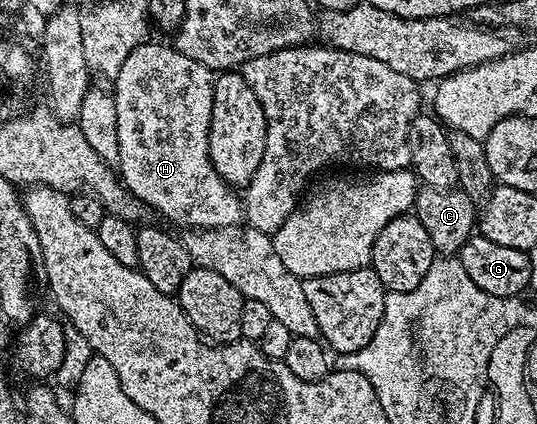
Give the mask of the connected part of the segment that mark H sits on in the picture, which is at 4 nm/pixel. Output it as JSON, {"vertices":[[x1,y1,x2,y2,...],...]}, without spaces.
{"vertices":[[147,41,142,43,132,53,128,53,128,61,120,65,120,73,112,80,112,94,116,101,116,133,120,140,120,161,117,165,120,178,127,191,134,198,139,199,147,208,155,207,162,215,167,215,176,223,183,223,186,229,205,229,208,227,238,227,244,219,244,203,239,192,230,184,222,180,222,175,216,173,216,169,210,160,208,153,208,129,212,121,212,97,214,96,215,72,210,71,200,61,192,61,192,57,184,57,172,45,166,47,162,43]]}

